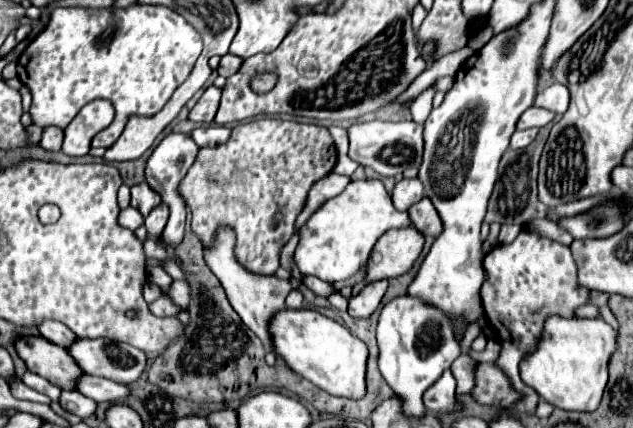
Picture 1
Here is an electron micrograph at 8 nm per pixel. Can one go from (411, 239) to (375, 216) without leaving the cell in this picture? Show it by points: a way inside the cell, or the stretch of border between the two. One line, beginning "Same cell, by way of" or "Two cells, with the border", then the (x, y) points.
Two cells, with the border (366, 271), (371, 252), (375, 249), (375, 244), (379, 241), (379, 238), (387, 230), (403, 229), (412, 225)

